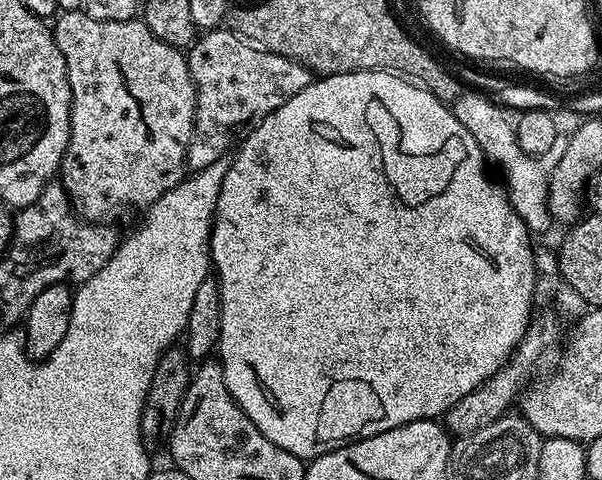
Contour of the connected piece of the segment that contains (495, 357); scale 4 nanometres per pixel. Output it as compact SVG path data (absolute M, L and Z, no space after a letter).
M349 71L349 72L348 72L348 73L344 73L344 74L343 74L343 75L327 75L327 76L325 76L325 77L318 77L318 78L315 78L315 79L314 79L314 80L313 80L313 81L311 81L311 83L310 83L310 84L309 84L309 85L308 85L308 89L300 89L300 93L296 93L296 97L292 97L292 98L291 98L291 99L289 99L289 100L288 100L288 101L284 101L284 105L280 105L280 109L276 109L276 110L275 110L275 111L273 111L273 112L272 112L272 113L268 113L268 117L264 117L264 121L260 121L260 125L256 125L256 126L255 126L255 127L254 127L254 130L253 130L253 131L251 131L251 132L250 132L250 134L249 134L249 135L247 135L247 136L245 136L245 138L243 138L243 139L242 139L242 140L241 140L241 143L240 143L240 146L239 146L239 147L238 147L238 148L237 148L237 151L236 151L236 154L235 154L235 155L234 155L234 156L233 156L233 158L231 158L231 159L230 159L230 168L229 168L229 169L228 169L228 173L227 173L227 174L226 174L226 176L225 176L225 177L224 177L224 185L223 185L223 186L222 186L222 188L221 188L221 189L220 189L220 193L219 193L219 194L218 194L218 200L217 200L217 201L216 201L216 209L215 209L215 210L214 210L214 224L212 224L212 226L211 226L211 227L210 227L210 262L211 262L211 264L212 264L212 267L213 267L213 270L214 270L214 271L215 271L215 272L216 272L216 278L217 278L217 280L218 280L218 292L219 292L219 293L220 293L220 297L221 297L221 298L222 298L222 328L221 328L221 329L220 329L220 337L219 337L219 338L218 338L218 346L217 346L217 348L216 348L216 351L217 351L217 354L219 354L219 353L220 353L220 354L222 354L222 356L220 356L220 362L221 362L221 364L222 364L222 372L223 372L223 373L224 373L224 381L225 381L225 382L226 382L226 384L227 384L227 385L228 385L228 389L229 389L229 390L230 390L230 392L231 392L231 393L232 393L232 397L233 397L233 398L234 398L234 400L236 400L236 402L237 402L237 403L238 403L238 404L239 404L239 405L240 405L240 409L244 409L244 413L245 413L245 414L246 414L246 415L247 415L247 417L248 417L248 418L250 418L250 420L251 420L251 421L252 421L252 425L256 425L256 429L260 429L260 433L264 433L264 437L268 437L268 441L272 441L272 445L276 445L276 446L277 446L277 447L279 447L279 448L280 448L280 449L284 449L284 450L285 450L285 451L287 451L287 452L288 452L288 453L292 453L292 454L293 454L293 455L294 455L294 456L295 456L295 457L297 457L297 458L298 458L298 459L300 459L300 460L303 460L303 461L309 461L309 460L312 460L312 459L315 459L315 458L316 458L316 457L320 457L320 456L321 456L321 455L323 455L323 454L324 454L324 453L328 453L328 452L329 452L329 451L334 451L334 450L336 450L336 449L337 449L337 448L338 448L338 447L341 447L341 446L343 446L343 445L345 445L345 444L347 444L347 443L349 443L349 442L351 442L351 441L353 441L353 440L356 440L356 439L367 439L367 438L368 438L368 437L372 437L372 436L373 436L373 435L379 435L379 434L380 434L380 433L384 433L384 432L385 432L385 431L391 431L391 430L392 430L392 429L396 429L396 428L397 428L397 427L399 427L399 426L400 426L400 425L408 425L408 424L409 424L409 423L411 423L411 422L412 422L412 421L420 421L420 420L421 420L421 419L438 419L438 418L439 418L439 417L442 417L442 416L445 416L445 413L446 413L446 411L447 411L447 410L448 410L448 409L452 409L452 405L456 405L456 401L460 401L460 397L464 397L464 396L465 396L465 395L467 395L467 394L468 394L468 393L472 393L472 389L476 389L476 388L477 388L477 387L480 387L480 386L482 386L482 383L483 383L483 382L484 382L484 381L488 381L488 377L492 377L492 376L493 376L493 375L495 375L495 374L496 374L496 373L497 373L497 371L499 371L499 369L501 369L501 368L502 368L502 367L503 367L503 366L504 366L504 364L505 364L505 363L506 363L506 362L507 362L507 361L508 361L508 360L510 360L510 357L511 357L511 355L513 355L513 353L514 353L514 351L515 351L515 349L517 349L517 347L518 347L518 343L519 343L519 342L520 342L520 340L522 340L522 339L523 339L523 337L525 337L525 336L526 336L526 328L527 328L527 327L529 327L529 325L530 325L530 320L531 320L531 318L532 318L532 312L533 312L533 311L534 311L534 310L535 310L535 306L534 306L534 253L535 253L535 248L534 248L534 247L533 247L533 246L531 246L531 247L530 247L530 239L532 239L532 232L531 232L531 231L530 231L530 230L528 230L528 229L527 229L527 227L526 227L526 226L525 226L525 225L524 225L524 221L523 221L523 220L522 220L522 219L521 219L521 217L519 217L519 216L518 216L518 214L516 214L516 212L514 212L514 206L512 206L512 205L511 205L511 204L510 204L510 197L509 197L509 194L507 194L507 192L506 192L506 191L505 191L505 190L503 190L503 188L502 188L502 187L501 187L501 186L499 186L499 184L498 184L498 187L499 187L499 188L498 188L498 187L497 187L497 185L496 185L496 184L494 184L494 183L493 183L493 181L492 181L492 180L490 180L490 179L489 179L489 177L488 177L488 176L486 176L486 167L487 167L487 168L488 168L488 160L487 160L487 158L486 158L486 156L485 156L485 155L483 155L483 154L482 154L482 150L481 150L481 149L480 149L480 145L476 145L476 140L474 140L474 139L473 139L473 137L472 137L472 133L468 133L468 129L467 129L467 128L466 128L466 127L465 127L465 126L464 126L464 125L460 125L460 121L456 121L456 117L455 117L455 116L454 116L454 112L453 112L453 110L451 110L451 108L450 108L450 107L449 107L449 106L447 106L447 104L445 104L445 103L441 103L441 101L440 101L440 100L438 100L438 99L437 99L437 98L436 98L436 97L435 97L435 95L433 95L433 94L432 94L432 92L431 92L431 91L427 91L427 90L426 90L426 88L425 88L425 87L419 87L419 86L418 86L418 84L417 84L417 83L415 83L415 82L413 82L413 81L411 81L411 80L408 80L408 79L404 79L404 78L402 78L402 76L400 76L400 75L394 75L394 74L392 74L392 72L390 72L390 71Z

